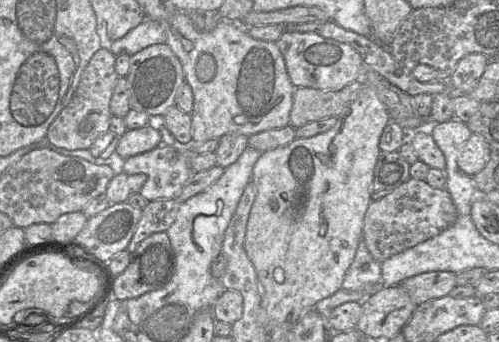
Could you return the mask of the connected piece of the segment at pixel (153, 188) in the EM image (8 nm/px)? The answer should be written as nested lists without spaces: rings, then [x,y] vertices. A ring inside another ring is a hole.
[[[159,145],[156,148],[129,157],[120,162],[120,170],[133,175],[145,174],[147,179],[142,186],[139,194],[148,202],[159,199],[177,198],[186,182],[192,176],[192,170],[189,167],[189,155],[196,154],[190,152],[179,152],[173,146]]]

